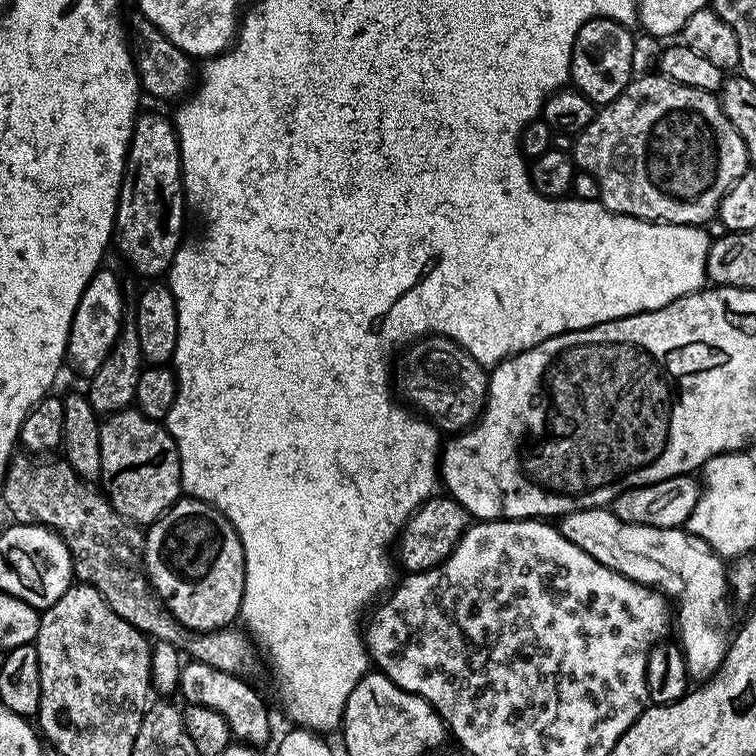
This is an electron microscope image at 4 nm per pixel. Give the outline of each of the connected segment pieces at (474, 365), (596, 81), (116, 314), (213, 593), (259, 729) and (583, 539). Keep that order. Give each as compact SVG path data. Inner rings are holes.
M444 336L421 338L403 356L404 368L397 372L395 369L394 380L404 384L407 403L421 417L427 418L444 434L459 434L479 421L480 413L488 403L489 373L485 365L479 364L466 349Z
M596 17L579 28L571 50L569 79L577 91L592 104L603 106L617 100L631 83L634 71L634 38L632 30L616 20Z
M107 266L101 267L90 278L86 290L82 290L82 298L74 310L68 335L67 363L69 365L72 363L73 370L81 372L84 378L91 378L98 370L98 366L106 362L108 352L114 346L125 320L124 296L120 293L120 280Z
M181 498L167 512L162 513L156 521L147 525L146 531L144 532L143 569L148 573L148 582L156 592L156 595L159 596L161 602L163 602L164 608L183 628L188 629L189 632L217 632L220 628L229 627L239 617L242 598L244 597L244 547L234 530L234 526L213 504L207 504L205 500Z
M192 660L180 669L178 692L185 696L188 704L201 704L210 710L218 710L218 714L226 718L233 737L239 743L260 750L272 736L272 720L268 717L268 708L263 698L246 681L244 676L226 674L214 666Z
M591 508L571 512L559 517L558 527L565 538L574 542L574 546L586 550L586 554L590 554L590 558L602 562L602 566L610 566L610 570L614 570L634 582L644 584L648 588L655 588L656 591L663 592L668 597L674 605L675 627L677 629L680 627L678 643L684 653L689 677L693 681L707 681L717 672L724 662L724 655L728 653L730 633L733 631L733 601L730 599L728 586L728 568L725 561L710 545L702 538L692 536L683 527L659 528L645 524L631 524L625 520L619 520L608 508Z

